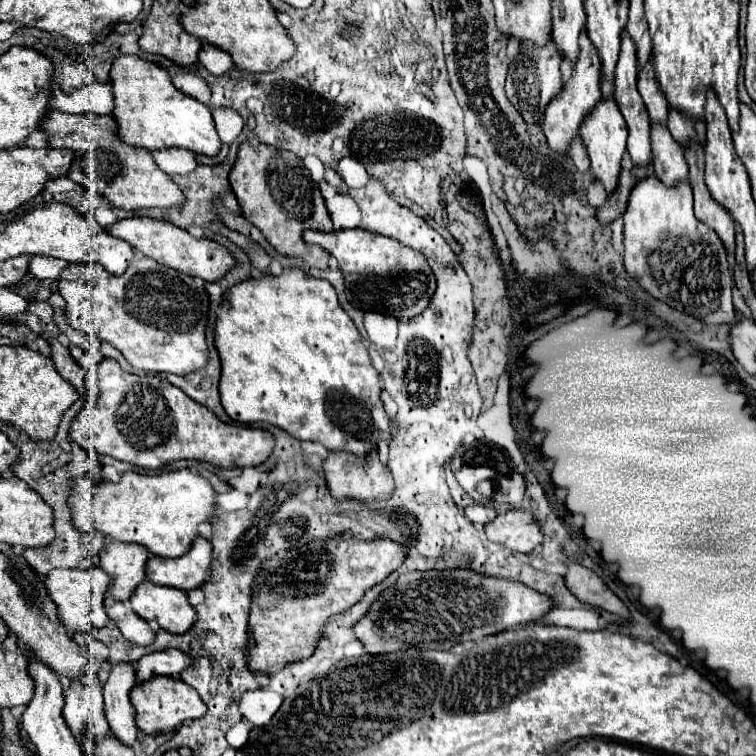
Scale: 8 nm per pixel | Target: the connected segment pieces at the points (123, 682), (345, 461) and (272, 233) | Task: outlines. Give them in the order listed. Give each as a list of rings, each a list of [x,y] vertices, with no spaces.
[[[132,664],[112,666],[108,682],[104,684],[104,712],[110,732],[126,746],[134,746],[140,732],[136,726],[136,710],[130,704],[130,690],[134,686],[136,676]]]
[[[330,452],[328,460],[324,462],[324,474],[328,482],[328,490],[336,500],[352,498],[360,502],[368,500],[388,500],[394,492],[394,480],[390,470],[378,460],[378,452],[372,452],[368,458],[360,460],[358,456],[350,456],[348,452]]]
[[[256,138],[246,140],[240,146],[236,164],[230,172],[230,186],[244,218],[264,234],[278,254],[302,258],[306,264],[322,270],[328,268],[328,252],[324,252],[320,246],[308,246],[302,234],[306,230],[334,232],[334,224],[328,216],[318,184],[310,178],[296,154],[260,144]]]

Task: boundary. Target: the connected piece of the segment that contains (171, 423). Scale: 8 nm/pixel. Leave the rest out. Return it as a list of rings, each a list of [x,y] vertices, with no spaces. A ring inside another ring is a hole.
[[[102,360],[96,368],[96,388],[100,392],[98,400],[92,406],[78,412],[74,422],[70,424],[70,436],[90,454],[108,454],[116,460],[146,468],[146,470],[160,470],[176,460],[202,460],[210,462],[218,468],[254,468],[264,464],[272,450],[274,450],[274,436],[268,430],[250,428],[250,426],[232,426],[218,420],[216,414],[208,412],[202,404],[196,404],[190,396],[184,396],[180,388],[172,386],[158,376],[136,376],[128,374],[120,368],[116,360]]]

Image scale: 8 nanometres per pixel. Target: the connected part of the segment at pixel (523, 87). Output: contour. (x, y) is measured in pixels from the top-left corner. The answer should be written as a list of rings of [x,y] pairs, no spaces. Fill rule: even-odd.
[[[530,42],[520,44],[520,54],[508,68],[506,96],[512,102],[512,106],[518,112],[522,112],[528,124],[540,124],[544,118],[546,104],[550,104],[550,100],[562,92],[564,82],[560,78],[560,62],[562,62],[562,56],[552,42],[548,42],[546,46],[536,46]]]

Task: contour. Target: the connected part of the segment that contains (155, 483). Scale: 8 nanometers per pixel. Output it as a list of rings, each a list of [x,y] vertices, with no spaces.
[[[188,468],[150,476],[124,472],[118,484],[102,482],[94,486],[90,478],[78,478],[74,482],[68,504],[78,530],[90,534],[96,528],[114,540],[142,544],[154,556],[162,558],[178,558],[188,552],[198,538],[198,526],[210,522],[216,514],[216,492],[212,484]]]

